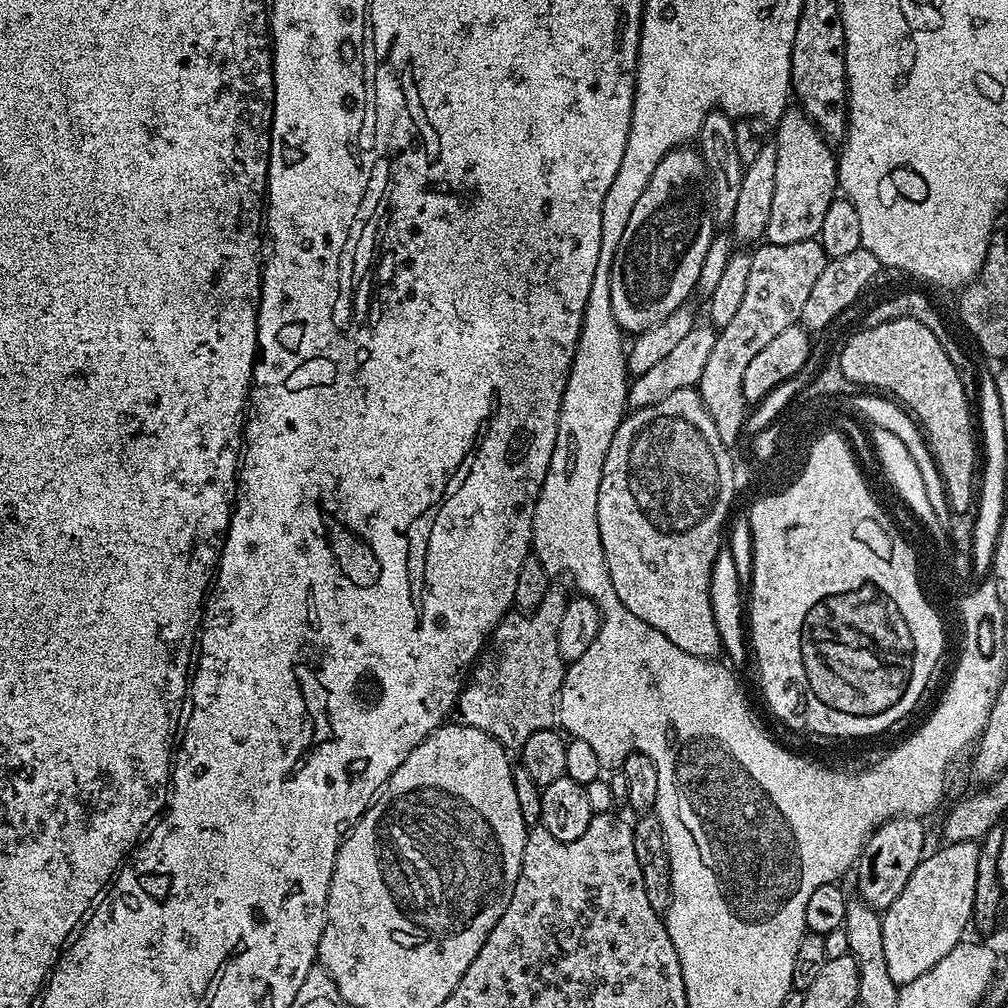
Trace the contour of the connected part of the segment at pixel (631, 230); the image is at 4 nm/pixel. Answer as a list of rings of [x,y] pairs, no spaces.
[[[678,147],[666,154],[666,158],[658,162],[654,174],[650,174],[650,182],[646,182],[646,190],[642,190],[642,198],[638,198],[630,214],[630,222],[626,222],[626,230],[622,230],[622,242],[618,242],[612,258],[610,304],[614,306],[614,318],[621,330],[628,334],[645,332],[650,326],[658,326],[658,322],[670,318],[674,310],[689,303],[688,295],[692,296],[696,291],[702,262],[705,261],[713,235],[709,170],[695,147]]]

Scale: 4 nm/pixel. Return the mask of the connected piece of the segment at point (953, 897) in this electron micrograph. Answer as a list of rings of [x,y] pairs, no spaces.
[[[977,841],[970,842],[954,842],[953,844],[944,844],[940,846],[937,852],[929,851],[921,860],[918,870],[914,870],[914,874],[910,874],[910,882],[906,882],[906,887],[902,889],[902,894],[898,894],[898,898],[894,898],[894,902],[890,902],[890,906],[883,909],[880,925],[882,926],[882,950],[886,950],[886,970],[890,970],[890,978],[898,986],[903,986],[914,982],[914,978],[918,978],[922,974],[926,974],[926,970],[930,970],[930,966],[935,966],[941,958],[946,958],[946,954],[950,954],[950,950],[954,950],[954,946],[958,946],[965,939],[964,931],[970,928],[972,924],[972,907],[974,906],[974,890],[976,889],[976,871],[978,870],[979,847]]]

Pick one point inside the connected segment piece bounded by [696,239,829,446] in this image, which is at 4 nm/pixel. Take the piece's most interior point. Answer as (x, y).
(781, 277)

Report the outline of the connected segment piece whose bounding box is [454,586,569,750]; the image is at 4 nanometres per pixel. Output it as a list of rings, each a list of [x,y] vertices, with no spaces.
[[[552,586],[533,612],[512,610],[500,619],[456,700],[459,723],[490,734],[509,750],[522,747],[530,734],[553,727],[566,671],[566,661],[558,654],[558,624],[568,601],[567,595]]]

